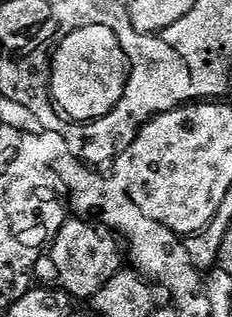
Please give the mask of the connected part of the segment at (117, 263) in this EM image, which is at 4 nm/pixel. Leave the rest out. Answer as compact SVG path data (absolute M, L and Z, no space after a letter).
M74 216L68 217L67 222L57 232L57 236L49 247L51 266L55 269L58 289L71 295L72 299L90 300L95 294L117 276L117 272L124 265L125 258L119 255L120 239L114 230L108 230L102 224L91 220L84 220Z

